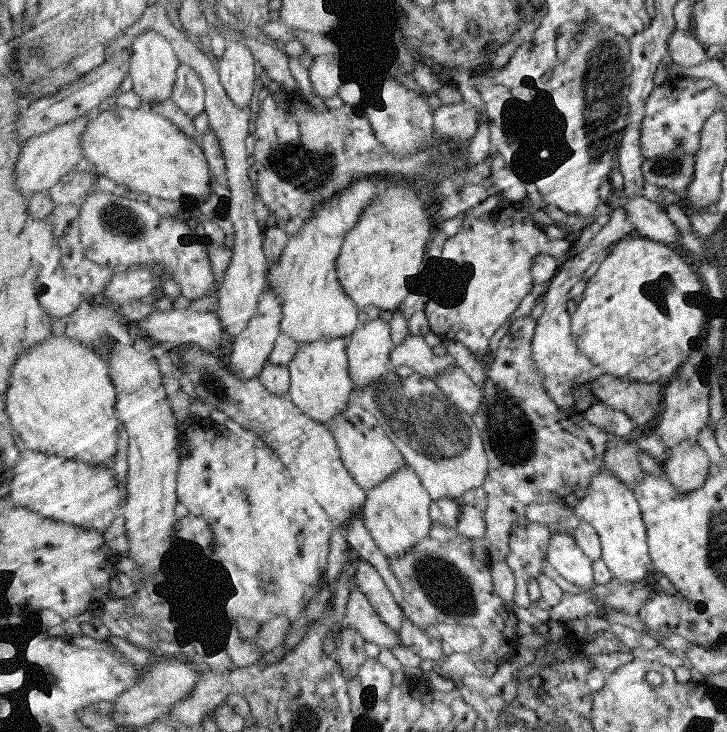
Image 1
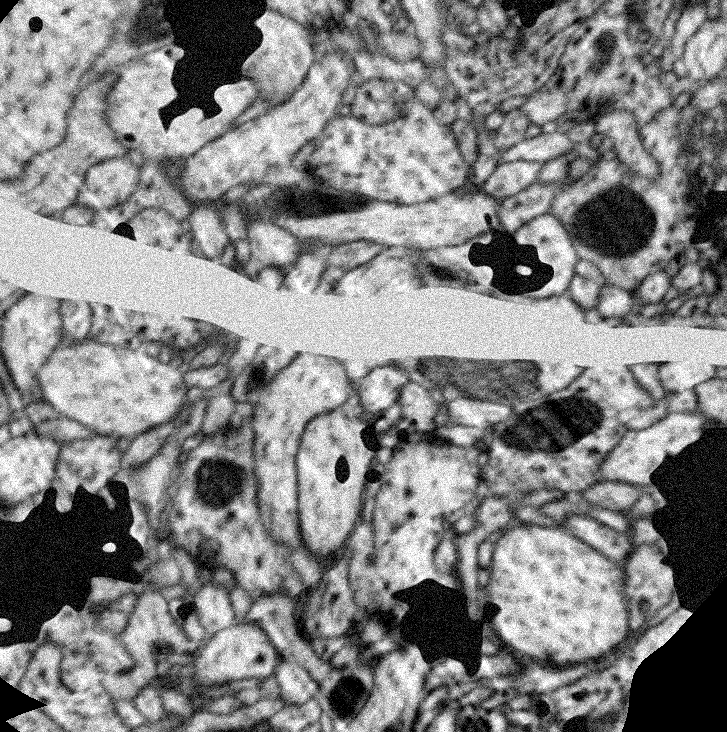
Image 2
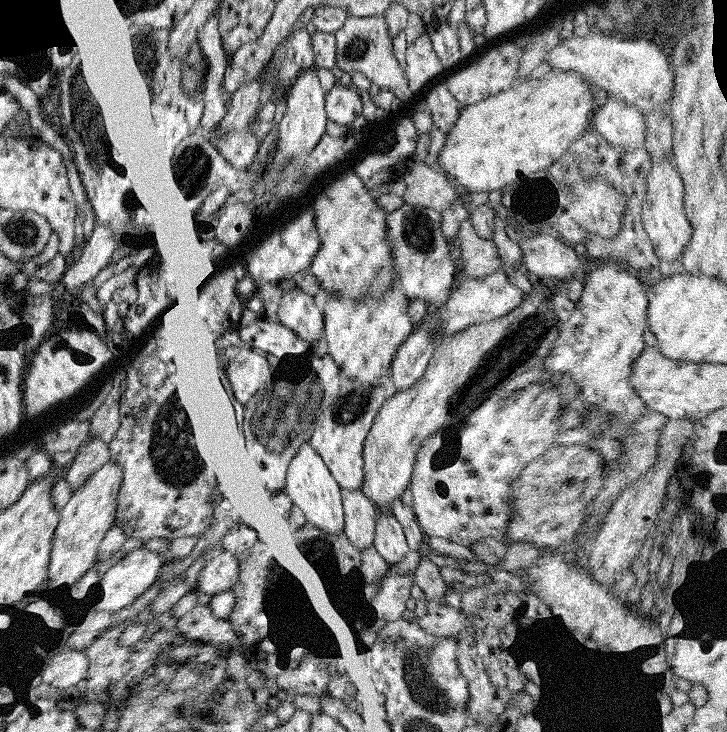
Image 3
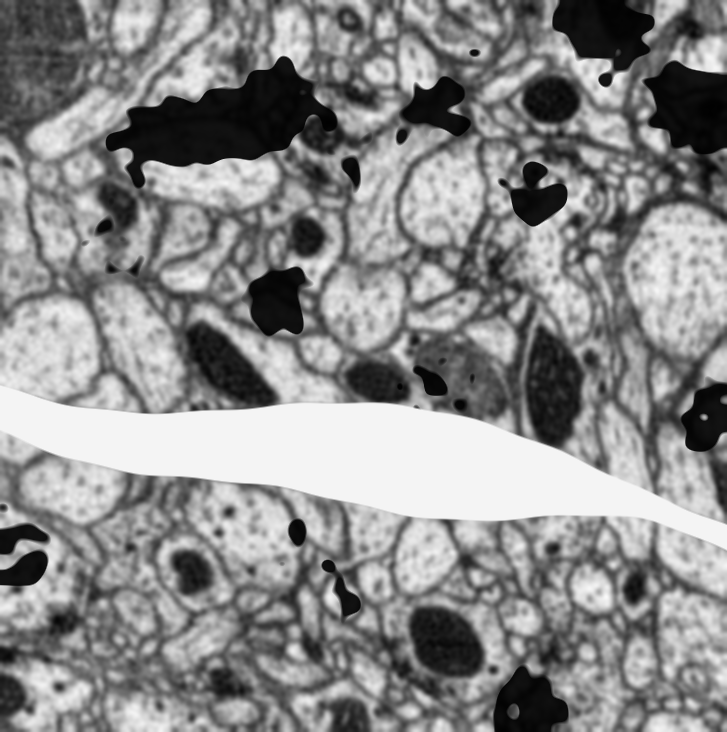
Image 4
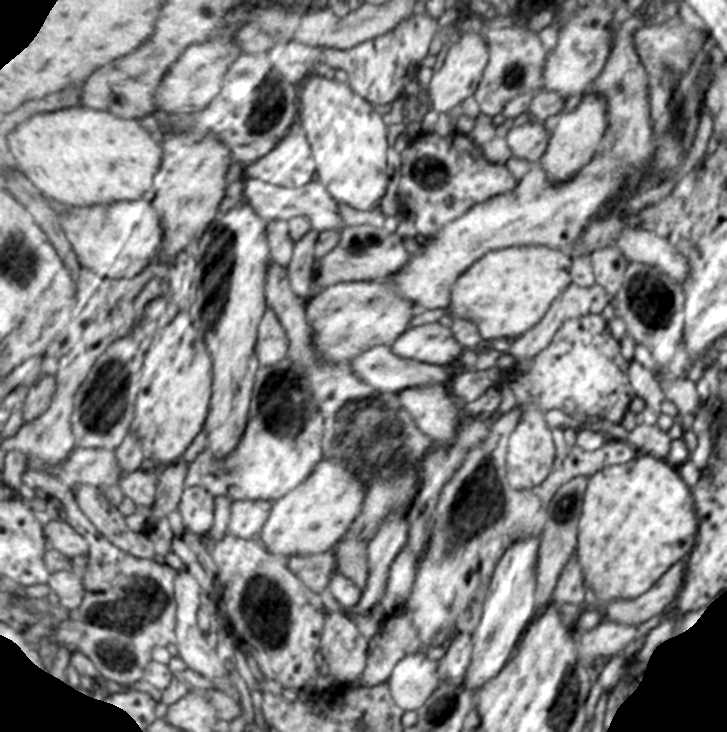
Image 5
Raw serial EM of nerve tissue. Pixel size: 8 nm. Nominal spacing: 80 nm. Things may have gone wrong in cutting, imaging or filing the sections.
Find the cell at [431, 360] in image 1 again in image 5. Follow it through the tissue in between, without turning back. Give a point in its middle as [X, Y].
[396, 374]

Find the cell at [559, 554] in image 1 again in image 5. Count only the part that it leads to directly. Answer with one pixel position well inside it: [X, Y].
[416, 680]

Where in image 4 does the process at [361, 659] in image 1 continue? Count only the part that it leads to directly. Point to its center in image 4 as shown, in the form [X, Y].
[307, 598]

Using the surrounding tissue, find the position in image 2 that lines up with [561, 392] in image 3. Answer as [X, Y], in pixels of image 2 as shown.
[317, 146]

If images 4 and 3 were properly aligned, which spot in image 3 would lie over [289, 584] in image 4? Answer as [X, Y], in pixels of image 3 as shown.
[434, 524]

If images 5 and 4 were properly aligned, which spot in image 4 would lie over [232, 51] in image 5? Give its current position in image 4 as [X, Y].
[45, 179]

